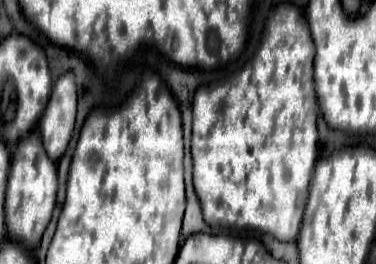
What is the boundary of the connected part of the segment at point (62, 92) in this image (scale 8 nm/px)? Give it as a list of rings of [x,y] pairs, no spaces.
[[[68,70],[56,80],[48,106],[38,124],[44,146],[52,160],[58,160],[70,142],[76,120],[76,102],[76,78],[74,72]]]

